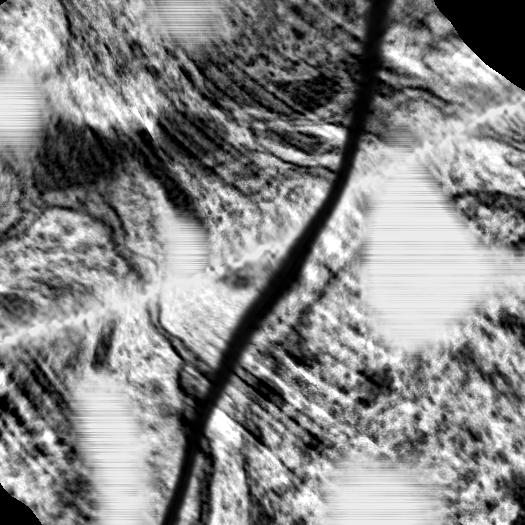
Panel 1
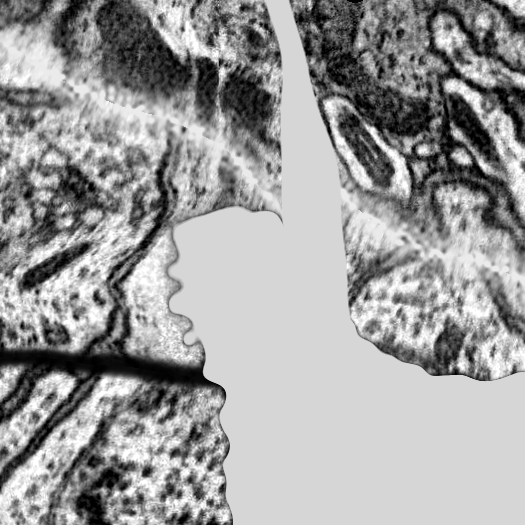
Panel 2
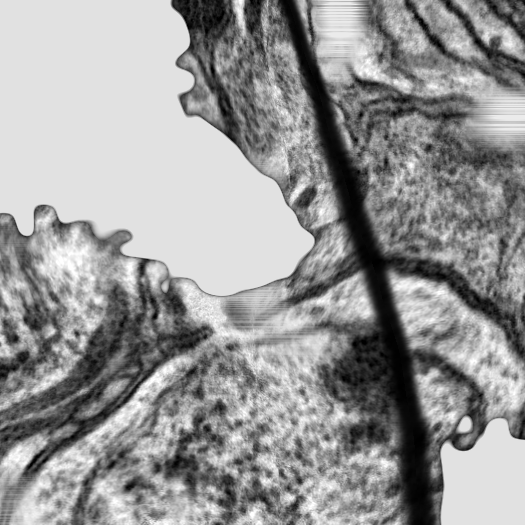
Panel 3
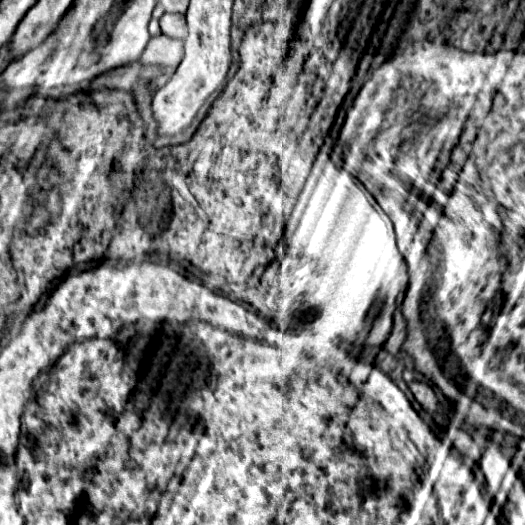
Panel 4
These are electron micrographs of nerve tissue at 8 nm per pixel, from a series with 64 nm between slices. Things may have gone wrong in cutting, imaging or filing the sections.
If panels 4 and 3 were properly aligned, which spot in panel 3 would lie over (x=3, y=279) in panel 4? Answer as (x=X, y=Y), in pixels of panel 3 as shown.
(x=512, y=275)

